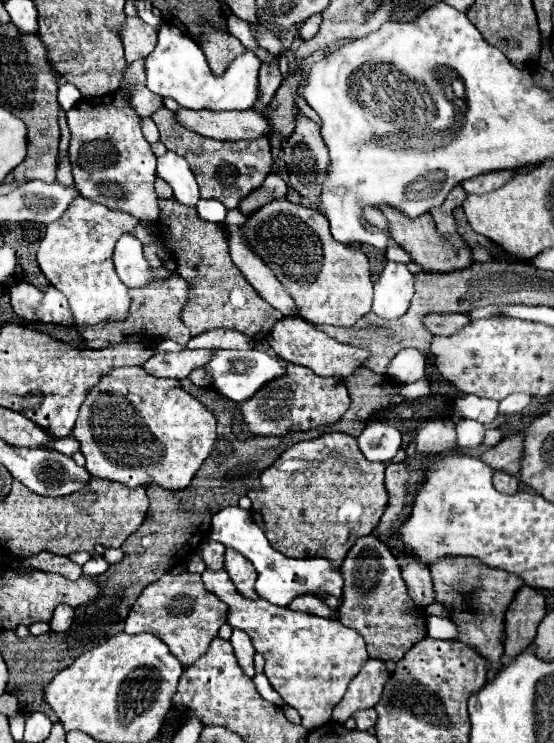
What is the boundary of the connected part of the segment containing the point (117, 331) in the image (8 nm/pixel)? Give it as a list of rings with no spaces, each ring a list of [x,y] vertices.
[[[172,274],[170,278],[160,280],[152,288],[130,290],[128,294],[132,298],[132,308],[130,308],[130,316],[128,316],[128,320],[124,320],[124,324],[116,324],[116,328],[94,328],[88,332],[82,332],[82,336],[88,344],[88,348],[96,348],[96,350],[118,344],[118,342],[128,342],[128,340],[144,342],[144,344],[152,346],[152,342],[158,342],[164,338],[170,338],[170,340],[186,346],[186,342],[192,338],[192,334],[184,326],[180,314],[188,302],[188,292],[190,292],[190,284],[180,274]]]

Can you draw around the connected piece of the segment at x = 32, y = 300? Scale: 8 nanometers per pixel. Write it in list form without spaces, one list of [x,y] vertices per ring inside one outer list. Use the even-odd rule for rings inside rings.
[[[18,282],[10,288],[10,298],[12,298],[12,308],[18,316],[22,316],[28,322],[36,322],[34,310],[42,298],[42,292],[36,286],[28,282]]]

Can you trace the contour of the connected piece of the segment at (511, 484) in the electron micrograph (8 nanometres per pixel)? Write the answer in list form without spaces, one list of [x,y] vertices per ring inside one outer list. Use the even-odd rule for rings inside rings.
[[[494,472],[494,488],[504,494],[512,494],[518,490],[518,480],[508,472]]]

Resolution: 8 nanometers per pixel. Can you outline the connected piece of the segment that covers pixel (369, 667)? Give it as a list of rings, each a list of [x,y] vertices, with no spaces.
[[[368,660],[364,668],[350,682],[344,698],[332,712],[332,722],[344,724],[356,710],[372,708],[382,694],[386,680],[390,678],[386,664],[380,660]]]

